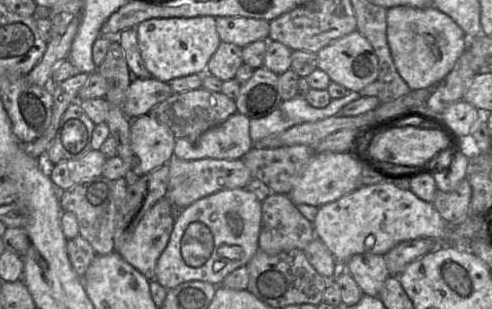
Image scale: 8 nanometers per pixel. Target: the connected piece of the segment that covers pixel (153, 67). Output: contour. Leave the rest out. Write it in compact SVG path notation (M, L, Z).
M213 16L152 18L141 22L136 32L141 58L147 70L153 78L166 83L192 74L205 74L208 61L221 42Z

